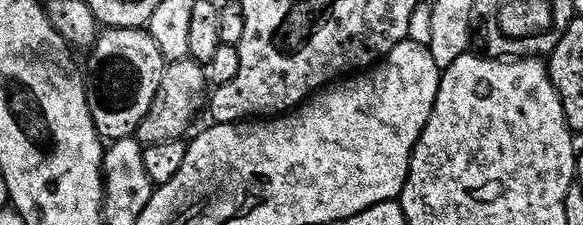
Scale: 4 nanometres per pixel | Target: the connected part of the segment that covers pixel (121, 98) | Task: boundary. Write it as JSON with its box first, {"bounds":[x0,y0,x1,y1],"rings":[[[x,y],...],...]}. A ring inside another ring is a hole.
{"bounds":[85,26,165,139],"rings":[[[108,26],[95,35],[95,42],[86,51],[85,85],[87,103],[95,130],[100,139],[132,137],[141,124],[141,116],[149,112],[153,92],[161,84],[165,59],[151,34],[137,26]]]}

